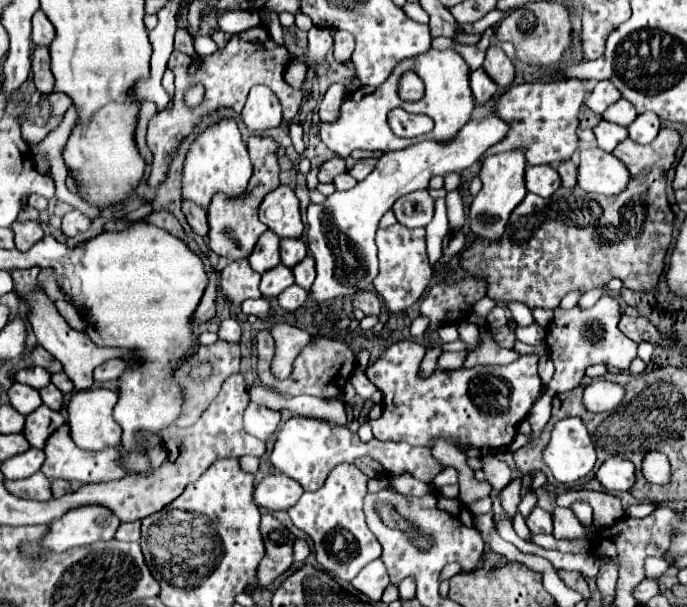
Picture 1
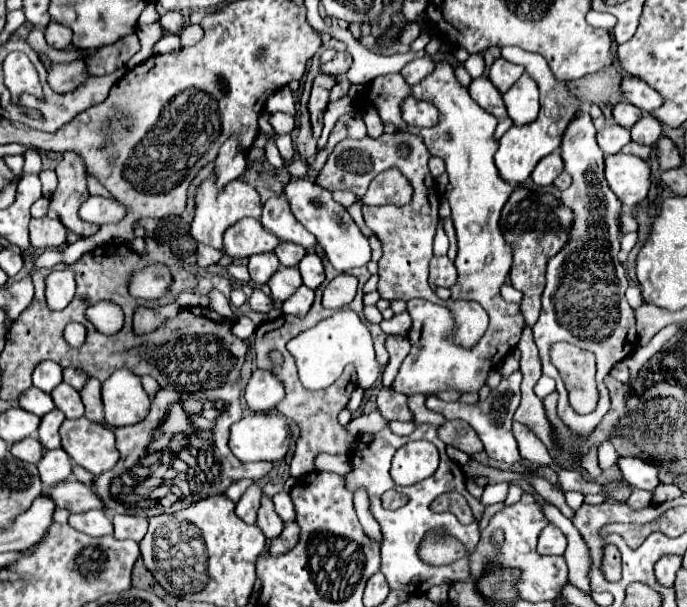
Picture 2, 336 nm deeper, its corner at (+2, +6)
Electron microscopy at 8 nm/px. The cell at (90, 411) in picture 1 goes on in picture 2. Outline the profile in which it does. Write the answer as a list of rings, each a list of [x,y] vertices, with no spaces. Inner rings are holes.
[[[117,369],[103,383],[105,423],[111,427],[127,427],[143,421],[149,413],[149,397],[141,379],[129,369]]]

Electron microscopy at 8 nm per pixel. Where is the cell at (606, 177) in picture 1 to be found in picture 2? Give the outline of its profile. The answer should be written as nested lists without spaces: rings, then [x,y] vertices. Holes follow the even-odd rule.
[[[609,155],[605,157],[605,177],[609,181],[609,187],[625,205],[637,205],[641,203],[651,187],[649,179],[649,165],[647,161],[635,157],[635,155]]]

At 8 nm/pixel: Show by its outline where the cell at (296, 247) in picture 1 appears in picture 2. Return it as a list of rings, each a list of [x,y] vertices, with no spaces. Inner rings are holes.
[[[281,241],[281,243],[277,245],[277,249],[275,249],[275,255],[277,255],[279,263],[285,265],[285,267],[297,267],[305,253],[307,253],[307,251],[305,251],[301,245],[285,243],[285,241]]]

